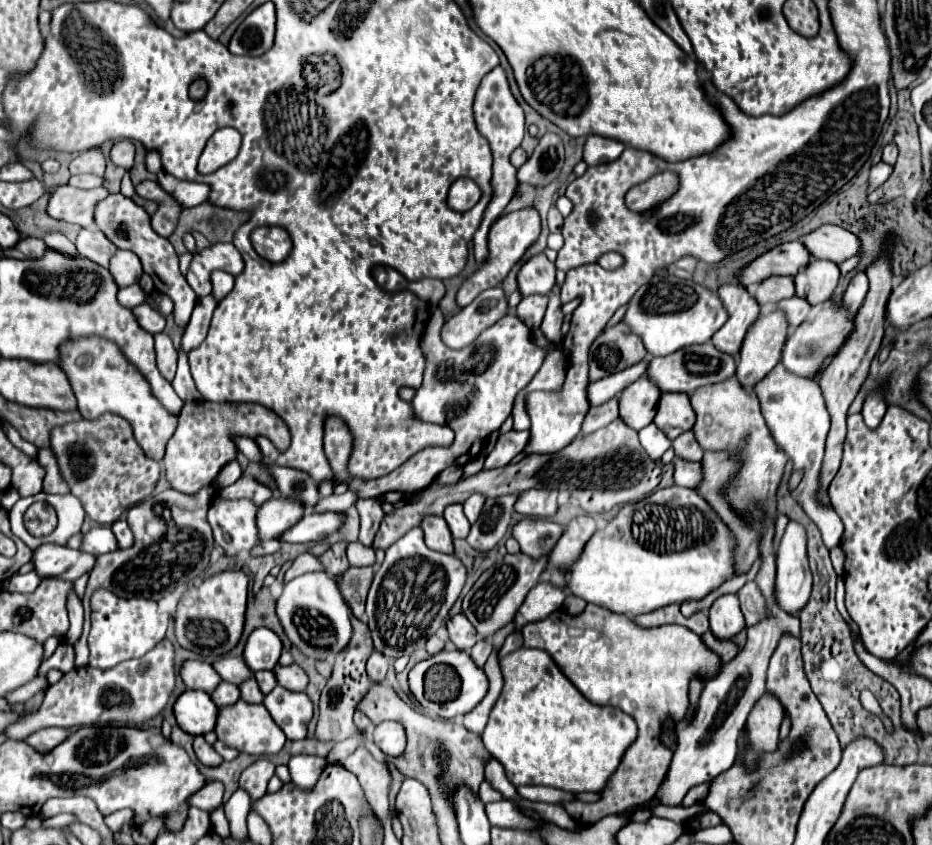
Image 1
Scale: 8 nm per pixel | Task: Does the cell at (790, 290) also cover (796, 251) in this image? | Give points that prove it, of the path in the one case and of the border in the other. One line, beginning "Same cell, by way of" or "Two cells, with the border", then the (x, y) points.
Two cells, with the border (754, 287), (760, 285), (764, 280), (767, 280), (768, 278), (774, 276), (793, 277)

